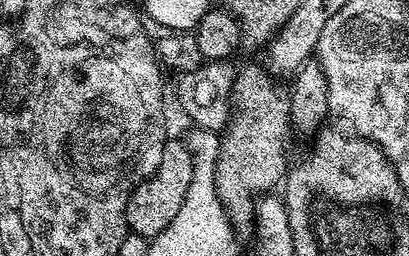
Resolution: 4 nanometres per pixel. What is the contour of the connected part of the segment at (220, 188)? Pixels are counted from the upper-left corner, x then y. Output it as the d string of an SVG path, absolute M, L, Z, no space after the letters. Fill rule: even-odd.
M250 65L239 72L234 79L232 90L232 112L226 128L220 133L220 156L216 163L214 178L216 193L224 211L228 215L230 225L239 238L249 238L254 232L254 210L259 197L269 194L283 184L288 172L286 161L286 136L292 133L290 123L290 99L273 85L275 82L268 76L265 68L256 69Z

